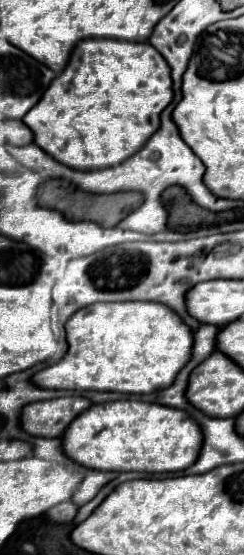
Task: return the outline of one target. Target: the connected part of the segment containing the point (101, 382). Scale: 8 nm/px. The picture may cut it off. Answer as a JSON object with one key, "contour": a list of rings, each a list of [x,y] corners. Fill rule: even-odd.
{"contour":[[[100,302],[100,304],[92,304],[86,306],[82,310],[78,310],[70,320],[68,320],[68,352],[66,356],[54,364],[48,366],[40,372],[34,374],[34,384],[40,388],[48,388],[48,390],[98,390],[98,392],[124,392],[124,394],[150,394],[150,392],[158,392],[170,386],[170,382],[174,382],[178,370],[188,362],[192,352],[192,334],[190,328],[178,318],[178,314],[174,314],[174,310],[170,310],[164,304],[156,304],[156,302]]]}

